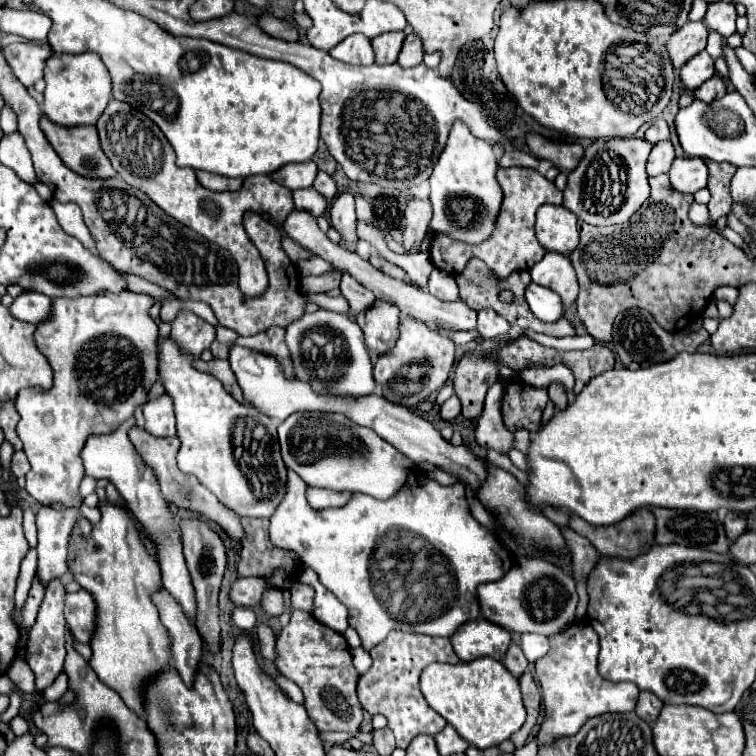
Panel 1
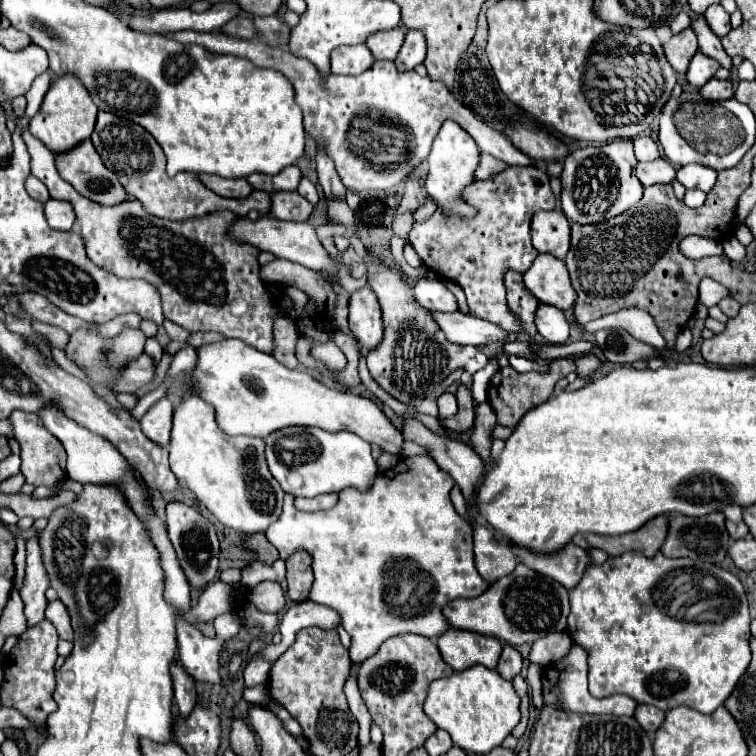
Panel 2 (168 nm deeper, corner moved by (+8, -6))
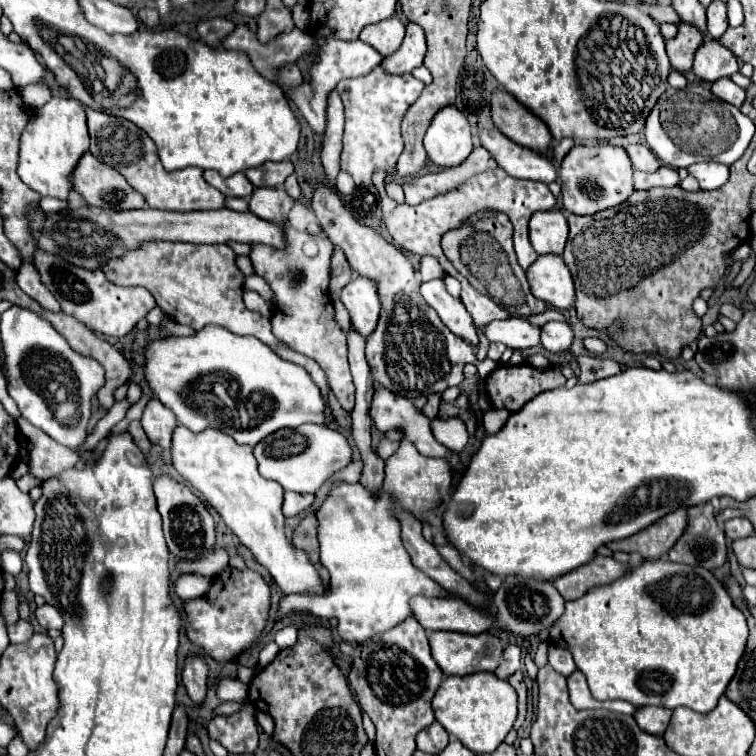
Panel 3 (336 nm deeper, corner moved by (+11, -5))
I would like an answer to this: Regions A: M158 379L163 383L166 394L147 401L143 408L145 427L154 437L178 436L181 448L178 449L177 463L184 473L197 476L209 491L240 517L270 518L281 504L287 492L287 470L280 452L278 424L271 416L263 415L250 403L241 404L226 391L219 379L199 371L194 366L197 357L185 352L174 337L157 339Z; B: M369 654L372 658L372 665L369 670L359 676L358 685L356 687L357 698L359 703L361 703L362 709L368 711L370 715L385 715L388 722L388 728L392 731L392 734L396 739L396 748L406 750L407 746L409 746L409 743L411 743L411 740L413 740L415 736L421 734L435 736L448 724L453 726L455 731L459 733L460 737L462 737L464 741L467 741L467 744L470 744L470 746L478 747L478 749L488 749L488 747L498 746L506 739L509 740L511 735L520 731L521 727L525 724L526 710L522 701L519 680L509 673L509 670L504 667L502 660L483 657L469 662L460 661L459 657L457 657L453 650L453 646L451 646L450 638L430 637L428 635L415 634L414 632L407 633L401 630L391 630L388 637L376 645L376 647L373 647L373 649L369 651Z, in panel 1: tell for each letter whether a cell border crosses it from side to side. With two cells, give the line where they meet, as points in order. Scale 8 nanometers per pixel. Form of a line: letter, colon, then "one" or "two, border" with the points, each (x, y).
A: two, border (165, 394), (171, 398), (176, 435)
B: two, border (459, 660), (453, 663), (431, 662), (419, 676), (419, 688), (426, 702), (448, 723)

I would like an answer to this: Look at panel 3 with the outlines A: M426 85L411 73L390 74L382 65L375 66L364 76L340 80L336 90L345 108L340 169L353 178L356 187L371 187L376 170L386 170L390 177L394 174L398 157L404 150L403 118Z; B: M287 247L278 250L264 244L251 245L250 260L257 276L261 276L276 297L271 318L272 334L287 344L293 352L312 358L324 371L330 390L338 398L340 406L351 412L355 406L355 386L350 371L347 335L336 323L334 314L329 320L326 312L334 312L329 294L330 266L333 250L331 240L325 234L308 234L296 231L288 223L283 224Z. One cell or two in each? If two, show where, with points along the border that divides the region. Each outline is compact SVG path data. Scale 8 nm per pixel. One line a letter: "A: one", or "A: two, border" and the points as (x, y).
A: one
B: one

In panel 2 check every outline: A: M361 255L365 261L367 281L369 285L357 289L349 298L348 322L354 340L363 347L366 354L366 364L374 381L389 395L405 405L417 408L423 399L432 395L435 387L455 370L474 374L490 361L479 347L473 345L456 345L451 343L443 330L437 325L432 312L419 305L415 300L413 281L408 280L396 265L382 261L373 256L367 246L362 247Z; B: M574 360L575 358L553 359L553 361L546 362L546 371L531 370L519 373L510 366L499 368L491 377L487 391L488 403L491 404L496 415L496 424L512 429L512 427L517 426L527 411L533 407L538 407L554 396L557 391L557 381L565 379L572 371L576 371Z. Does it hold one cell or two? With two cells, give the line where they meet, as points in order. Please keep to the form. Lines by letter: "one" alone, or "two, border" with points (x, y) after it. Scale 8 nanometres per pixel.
A: two, border (368, 286), (376, 296), (381, 309), (383, 336), (371, 350), (365, 353)
B: one

